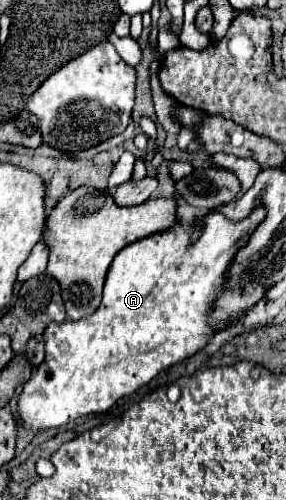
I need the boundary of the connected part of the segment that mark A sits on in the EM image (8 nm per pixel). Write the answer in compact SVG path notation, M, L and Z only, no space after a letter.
M256 209L242 221L226 221L220 213L212 213L204 219L204 233L194 245L190 245L190 233L200 225L198 221L188 227L178 223L178 229L172 229L170 233L156 233L154 237L146 237L122 249L110 265L98 311L80 321L50 323L46 327L44 363L36 367L18 401L24 425L28 429L42 431L66 425L82 415L104 413L118 399L132 395L136 389L146 385L162 369L200 351L216 333L208 325L206 315L210 303L224 287L226 265L230 263L230 257L234 257L234 253L248 241L250 233L254 233L264 215L264 209Z

